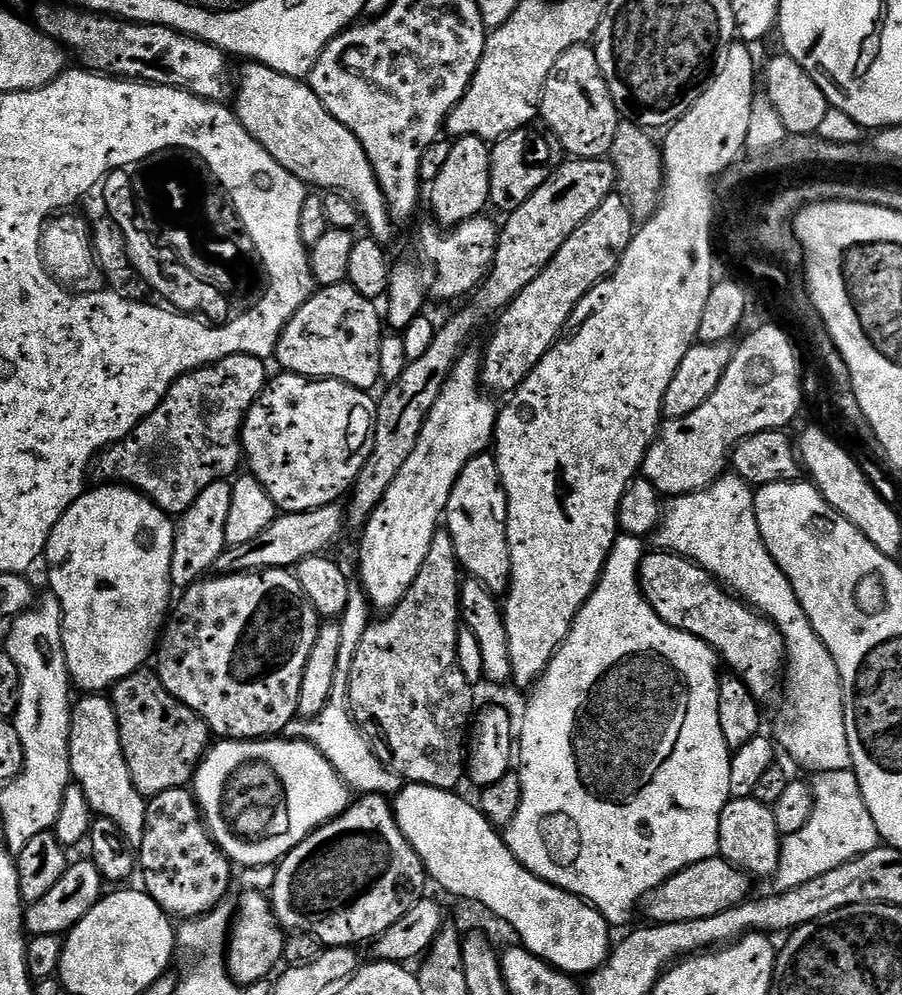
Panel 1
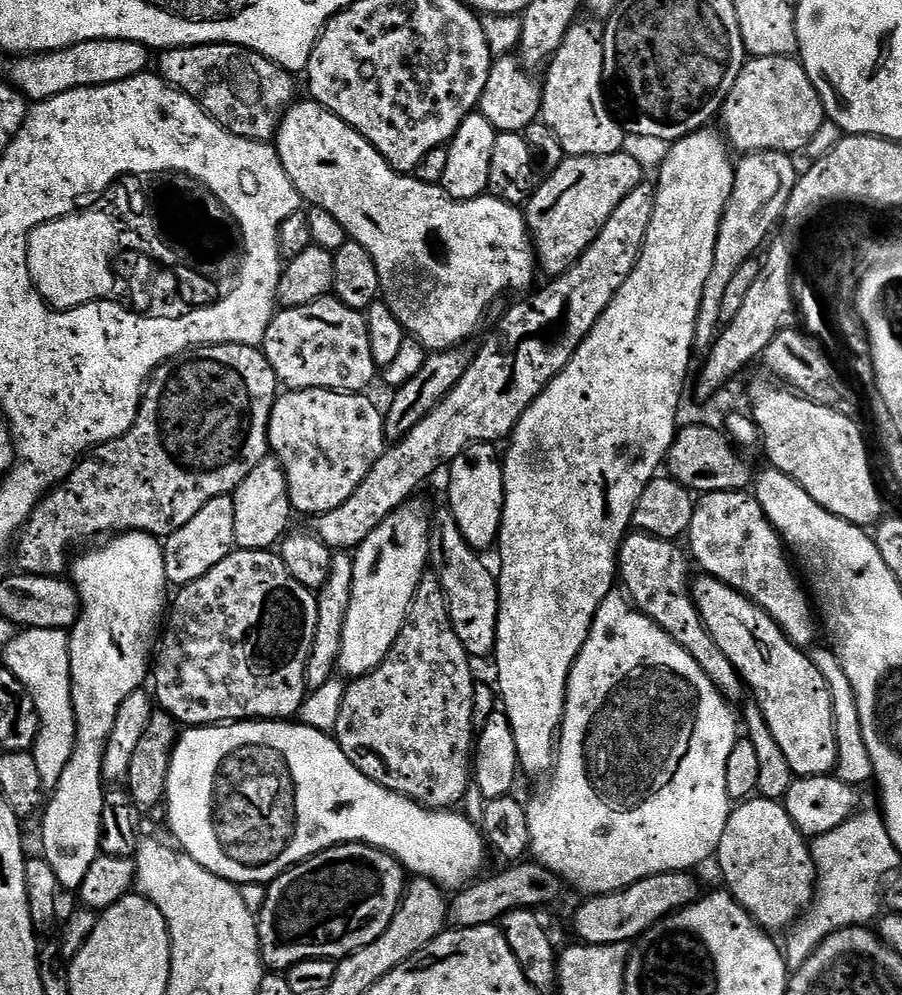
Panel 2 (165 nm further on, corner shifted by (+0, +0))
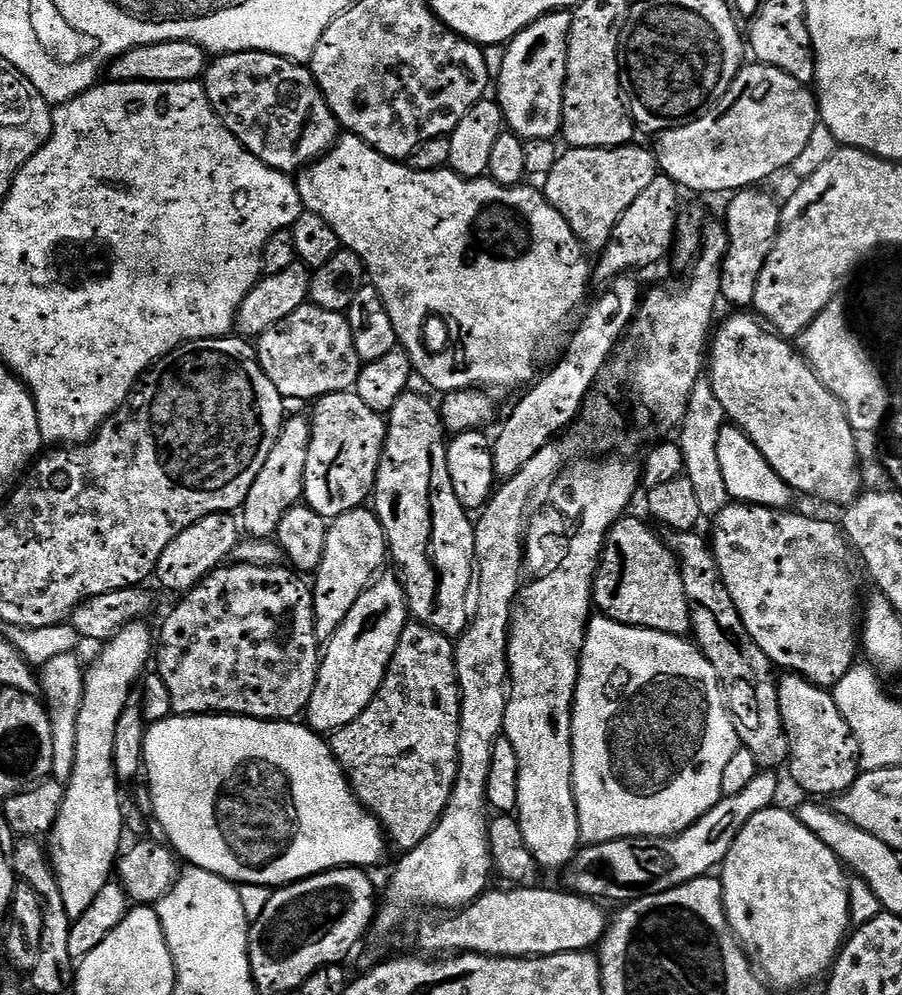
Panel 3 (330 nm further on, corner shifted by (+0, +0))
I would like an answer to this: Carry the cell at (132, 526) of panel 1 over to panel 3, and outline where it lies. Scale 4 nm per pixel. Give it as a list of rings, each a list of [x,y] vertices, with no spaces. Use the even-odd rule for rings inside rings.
[[[133,622],[128,624],[117,634],[113,636],[111,640],[107,641],[103,645],[104,648],[100,652],[100,657],[91,665],[87,665],[84,673],[84,697],[82,698],[82,706],[78,710],[78,742],[74,742],[74,770],[70,774],[70,778],[64,784],[64,802],[62,804],[62,810],[58,814],[58,818],[54,822],[52,831],[48,833],[46,837],[46,848],[50,853],[50,859],[52,862],[52,869],[56,872],[56,881],[58,886],[62,890],[62,906],[66,910],[68,919],[73,921],[78,918],[82,918],[82,914],[86,914],[86,909],[90,906],[90,902],[94,902],[95,896],[98,895],[98,890],[102,890],[102,886],[106,886],[114,876],[114,865],[117,863],[118,857],[121,855],[122,847],[120,843],[123,842],[124,836],[126,837],[126,808],[120,805],[120,788],[122,788],[121,781],[116,779],[116,767],[114,766],[114,730],[118,730],[118,718],[122,716],[122,710],[129,697],[132,695],[132,688],[137,687],[138,681],[145,675],[146,669],[149,667],[150,661],[154,656],[154,636],[148,633],[148,628],[144,625],[144,622]]]

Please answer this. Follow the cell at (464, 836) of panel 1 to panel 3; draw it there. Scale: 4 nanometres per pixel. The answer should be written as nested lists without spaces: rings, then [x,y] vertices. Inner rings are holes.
[[[175,714],[168,717],[166,720],[155,721],[145,731],[144,733],[144,767],[143,771],[148,772],[148,777],[146,777],[146,783],[148,788],[153,794],[153,804],[154,804],[154,820],[164,827],[164,832],[168,837],[166,837],[167,843],[170,845],[173,853],[181,861],[187,862],[191,867],[201,868],[202,870],[210,870],[210,874],[218,874],[222,878],[232,881],[233,884],[237,886],[245,886],[244,884],[257,884],[260,888],[268,888],[267,890],[275,890],[285,884],[293,884],[299,880],[305,880],[310,878],[314,874],[319,872],[329,872],[331,868],[362,868],[367,869],[368,864],[376,864],[384,856],[384,844],[386,848],[386,833],[383,828],[380,827],[379,820],[360,803],[360,799],[352,793],[352,787],[348,784],[348,777],[343,768],[340,767],[338,761],[336,761],[335,754],[332,753],[329,741],[325,739],[321,733],[313,730],[311,727],[305,726],[300,722],[289,722],[286,720],[256,720],[252,716],[230,716],[227,714],[205,714],[203,716],[177,716]]]

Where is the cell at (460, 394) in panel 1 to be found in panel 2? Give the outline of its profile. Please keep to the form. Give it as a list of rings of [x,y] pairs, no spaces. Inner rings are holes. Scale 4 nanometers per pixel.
[[[409,502],[394,510],[379,526],[355,549],[354,586],[350,594],[350,610],[346,610],[346,626],[342,626],[342,650],[340,651],[339,671],[345,677],[355,678],[372,672],[390,654],[402,626],[408,620],[408,611],[420,580],[426,575],[430,564],[430,512],[417,502]]]

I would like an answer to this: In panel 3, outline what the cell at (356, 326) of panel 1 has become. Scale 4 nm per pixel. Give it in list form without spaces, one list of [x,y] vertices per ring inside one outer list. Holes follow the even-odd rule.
[[[311,302],[294,310],[290,318],[282,318],[282,322],[270,326],[255,341],[254,347],[266,378],[274,382],[274,390],[288,402],[315,402],[335,392],[353,391],[362,367],[347,315],[322,310]]]

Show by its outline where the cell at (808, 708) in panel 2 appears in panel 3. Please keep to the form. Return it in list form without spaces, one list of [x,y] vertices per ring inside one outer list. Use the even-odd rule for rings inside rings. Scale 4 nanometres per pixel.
[[[784,674],[779,677],[776,685],[778,690],[778,706],[782,714],[784,729],[788,735],[788,763],[787,771],[792,771],[792,780],[804,792],[809,792],[809,797],[824,798],[820,796],[829,796],[835,798],[840,793],[847,790],[854,783],[862,769],[860,767],[860,751],[858,742],[846,726],[846,718],[838,710],[834,702],[831,691],[827,688],[820,687],[819,684],[812,684],[805,676],[795,674]]]

